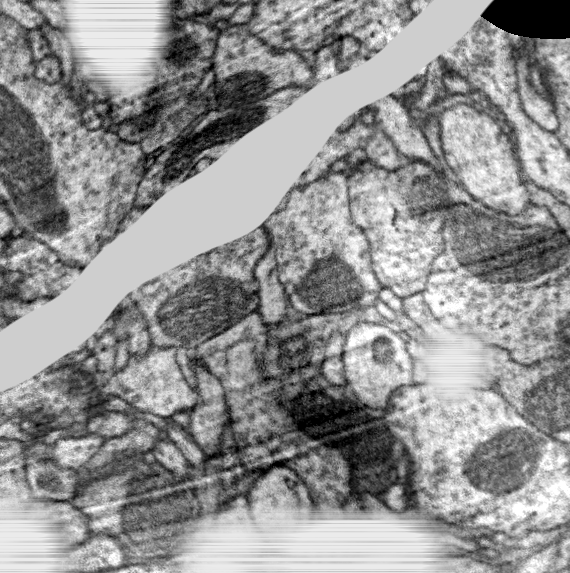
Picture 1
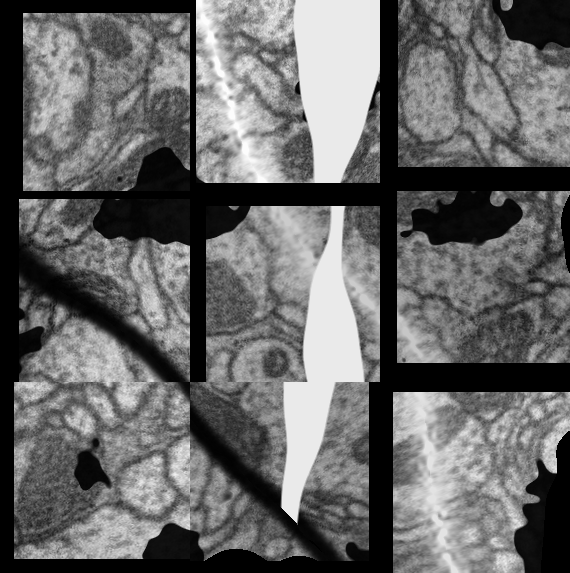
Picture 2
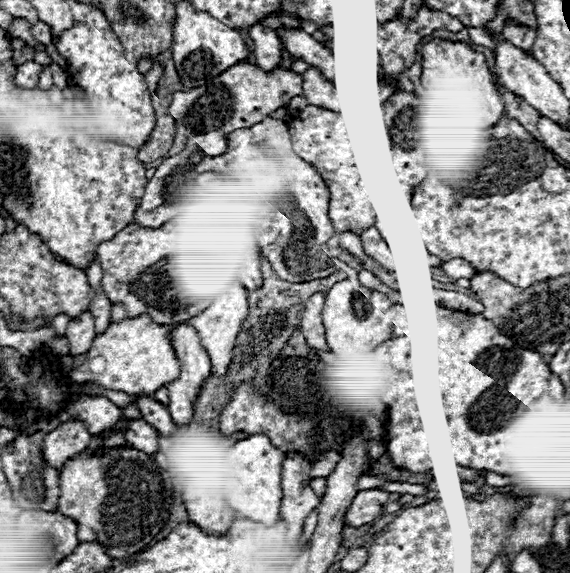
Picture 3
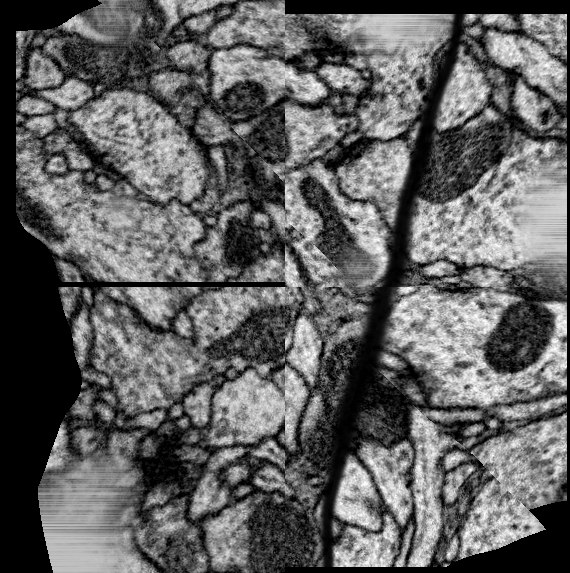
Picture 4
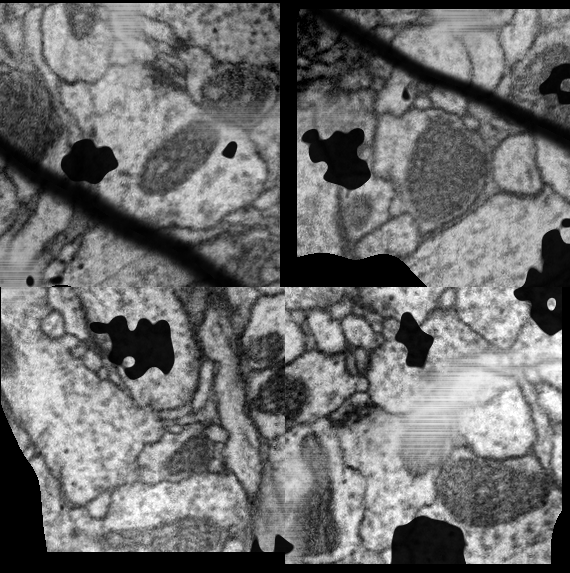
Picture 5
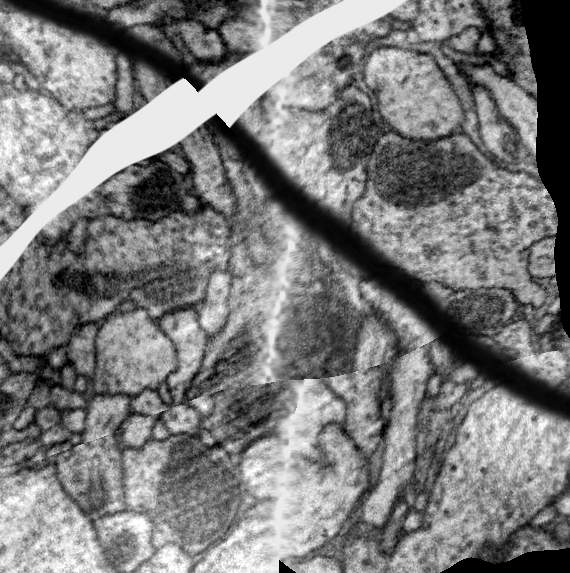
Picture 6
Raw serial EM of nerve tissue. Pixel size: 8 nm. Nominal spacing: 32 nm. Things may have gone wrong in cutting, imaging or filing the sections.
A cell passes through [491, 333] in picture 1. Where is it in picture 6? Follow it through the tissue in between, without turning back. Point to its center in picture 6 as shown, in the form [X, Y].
[443, 218]

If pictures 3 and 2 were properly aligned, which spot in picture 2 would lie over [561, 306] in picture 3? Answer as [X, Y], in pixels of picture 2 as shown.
[509, 340]

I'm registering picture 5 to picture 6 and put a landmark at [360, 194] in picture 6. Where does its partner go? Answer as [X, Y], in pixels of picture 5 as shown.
[427, 503]

